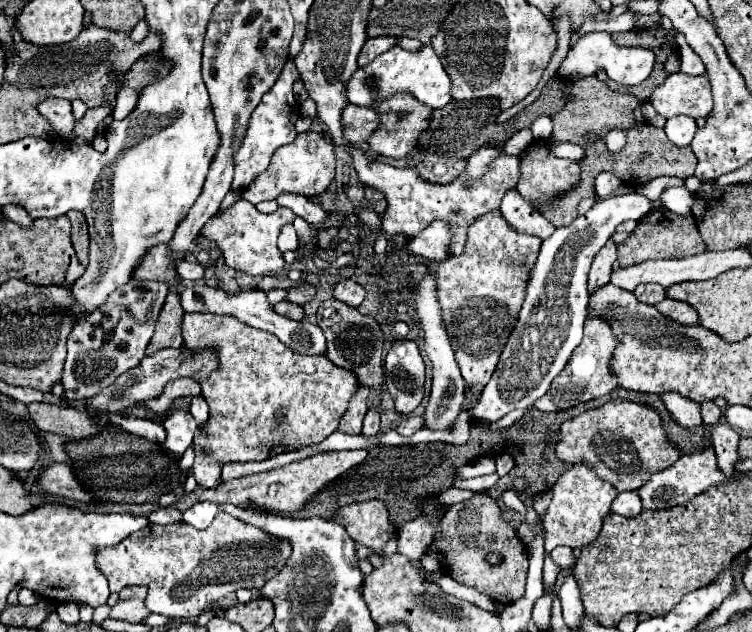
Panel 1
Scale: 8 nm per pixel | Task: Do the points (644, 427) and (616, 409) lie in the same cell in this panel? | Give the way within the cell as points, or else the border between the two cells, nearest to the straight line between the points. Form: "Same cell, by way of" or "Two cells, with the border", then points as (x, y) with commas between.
Same cell, by way of (638, 422)

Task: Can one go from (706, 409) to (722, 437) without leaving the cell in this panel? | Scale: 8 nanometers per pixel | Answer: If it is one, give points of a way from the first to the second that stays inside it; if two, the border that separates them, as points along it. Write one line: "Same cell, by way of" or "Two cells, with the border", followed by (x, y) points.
Two cells, with the border (715, 401), (715, 404), (717, 404), (717, 406), (719, 406), (720, 409), (723, 409), (722, 418), (719, 420), (719, 423), (715, 426)

